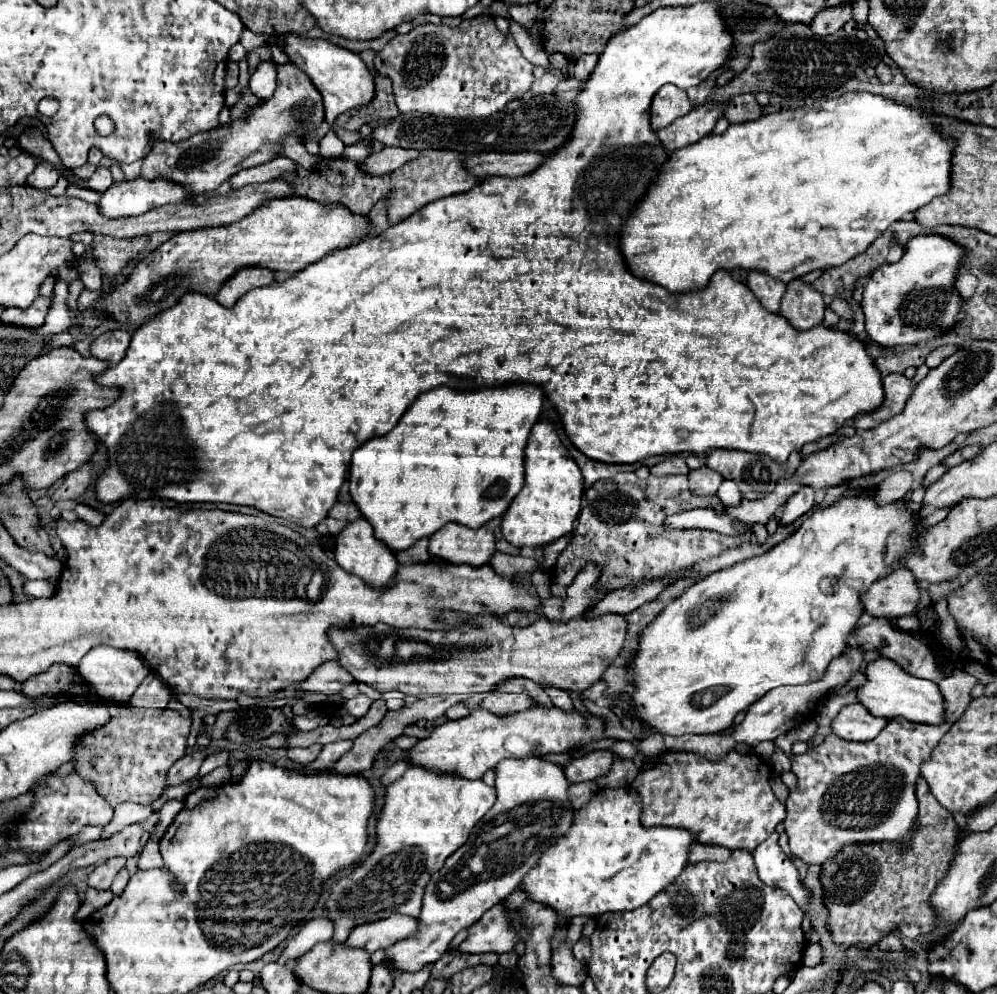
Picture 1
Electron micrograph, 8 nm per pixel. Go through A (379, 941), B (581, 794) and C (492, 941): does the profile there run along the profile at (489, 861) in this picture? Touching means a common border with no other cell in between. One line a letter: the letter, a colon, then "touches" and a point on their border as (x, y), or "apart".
A: touches (405, 937)
B: touches (568, 798)
C: touches (483, 914)

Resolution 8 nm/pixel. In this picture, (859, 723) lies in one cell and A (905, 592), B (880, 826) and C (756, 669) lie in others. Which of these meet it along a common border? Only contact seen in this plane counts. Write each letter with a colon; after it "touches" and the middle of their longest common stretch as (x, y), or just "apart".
A: apart
B: touches (859, 740)
C: apart

